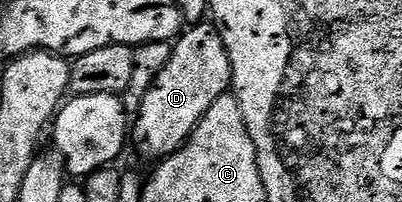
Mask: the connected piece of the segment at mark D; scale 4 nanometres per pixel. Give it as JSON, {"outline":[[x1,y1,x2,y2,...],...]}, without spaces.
{"outline":[[208,21,189,26,175,40,170,61,166,61,166,69,158,73,154,85,150,85,142,101,140,110,135,112,134,126,130,131,134,147,136,143,137,149,148,159,156,159,155,161,167,159,192,138,192,130,200,123,200,118,208,112,210,105,214,105,214,101,218,101,218,97,229,94,231,86,232,66,221,28]]}

